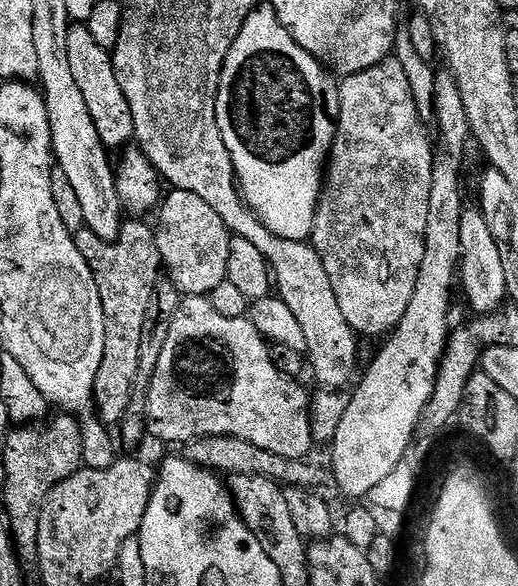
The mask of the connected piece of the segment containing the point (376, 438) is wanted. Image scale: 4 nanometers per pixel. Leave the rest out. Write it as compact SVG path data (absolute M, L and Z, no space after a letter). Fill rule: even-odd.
M446 71L439 72L436 79L434 121L438 125L436 145L440 152L435 156L432 167L432 195L428 195L428 231L424 235L420 275L416 275L416 287L412 291L408 311L404 311L404 319L400 319L393 333L381 342L382 350L367 367L362 382L360 377L358 390L349 394L350 402L344 411L344 419L340 419L340 427L336 427L336 435L329 446L328 465L343 498L369 498L372 487L388 479L388 475L396 471L396 463L411 452L410 440L415 439L425 407L433 398L442 353L452 332L450 292L456 289L462 259L462 152L472 134L468 127L468 115L464 115L460 87L456 87L454 78Z

